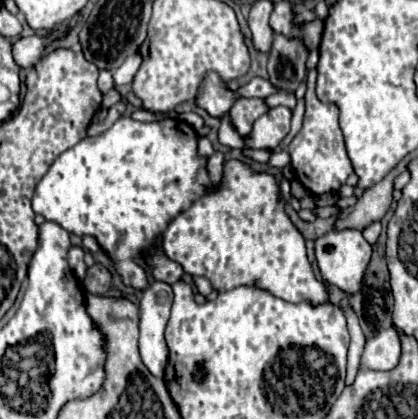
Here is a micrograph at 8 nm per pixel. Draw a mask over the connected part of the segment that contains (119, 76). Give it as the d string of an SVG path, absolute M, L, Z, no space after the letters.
M140 54L128 56L128 58L124 60L124 64L122 64L118 70L114 70L114 82L116 82L118 86L120 86L120 84L130 84L130 82L134 80L138 68L140 68Z

